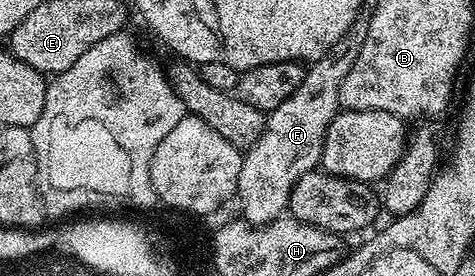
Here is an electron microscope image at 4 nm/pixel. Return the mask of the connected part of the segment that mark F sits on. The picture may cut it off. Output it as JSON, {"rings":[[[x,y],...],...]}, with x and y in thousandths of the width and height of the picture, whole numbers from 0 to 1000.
{"rings":[[[762,94],[741,98],[718,149],[701,159],[686,199],[661,217],[640,254],[625,337],[592,366],[583,395],[566,406],[545,507],[518,536],[507,583],[499,725],[512,761],[509,790],[522,812],[577,808],[606,761],[613,692],[625,656],[674,601],[688,457],[718,399],[714,326],[726,293],[726,264],[743,250],[743,221],[752,221],[752,192],[760,192],[766,123]]]}

